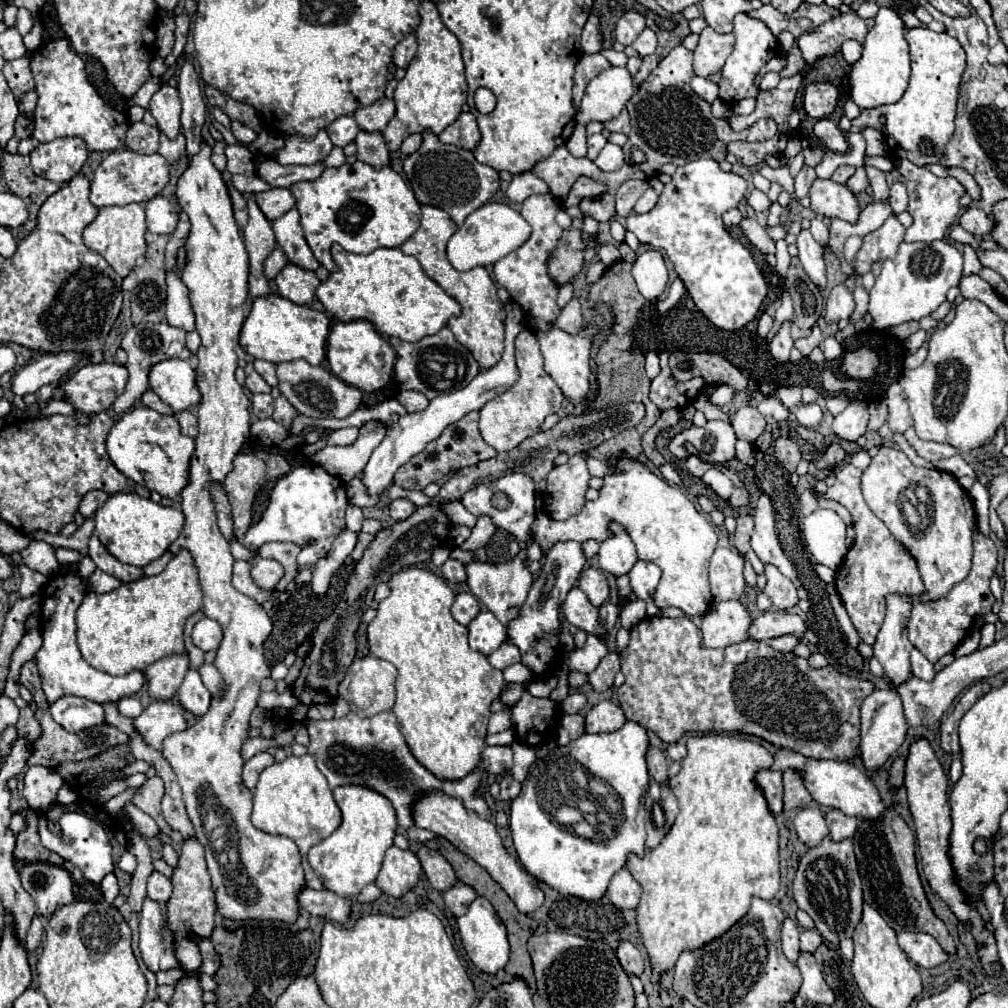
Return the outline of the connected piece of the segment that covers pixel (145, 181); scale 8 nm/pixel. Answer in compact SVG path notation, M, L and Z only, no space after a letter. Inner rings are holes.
M128 148L114 150L110 152L98 170L94 172L92 178L92 188L90 188L90 202L98 208L104 206L126 206L132 202L144 202L154 198L156 194L162 192L162 188L168 184L168 162L162 160L160 154L138 154Z

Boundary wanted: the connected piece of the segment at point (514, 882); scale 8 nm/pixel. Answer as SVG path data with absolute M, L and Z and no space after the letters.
M428 792L424 798L416 800L412 806L412 814L414 814L414 824L418 828L426 828L438 836L444 836L446 840L450 840L460 852L464 852L466 856L470 856L474 862L478 862L482 868L488 870L488 874L504 888L504 892L512 898L512 902L516 904L516 908L524 914L530 914L534 910L538 910L544 902L544 892L538 888L534 876L530 876L514 856L510 856L506 852L506 848L502 846L500 834L496 832L496 826L488 820L478 818L474 812L466 810L462 800L452 798L444 792Z

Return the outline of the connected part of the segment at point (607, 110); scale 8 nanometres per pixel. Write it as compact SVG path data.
M608 68L604 70L602 74L598 74L594 80L590 80L588 88L586 88L586 96L582 98L580 102L580 108L578 108L578 114L576 114L576 128L570 136L570 140L566 142L566 148L582 158L586 156L586 140L584 140L584 124L590 124L590 120L600 120L600 122L606 122L606 120L612 120L616 118L624 108L626 108L626 102L632 98L634 94L634 86L632 86L632 76L626 68Z

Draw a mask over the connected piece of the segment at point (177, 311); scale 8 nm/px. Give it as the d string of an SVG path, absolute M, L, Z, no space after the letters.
M168 272L168 298L166 298L166 320L170 326L178 326L186 332L194 330L194 312L190 306L188 290L180 280L180 274Z

